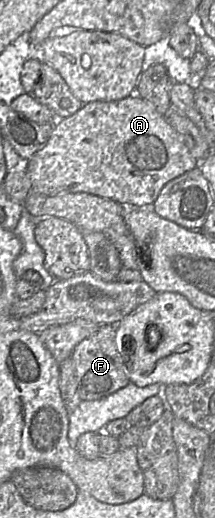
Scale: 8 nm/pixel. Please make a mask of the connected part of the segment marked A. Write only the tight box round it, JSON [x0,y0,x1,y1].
[22,94,199,208]

